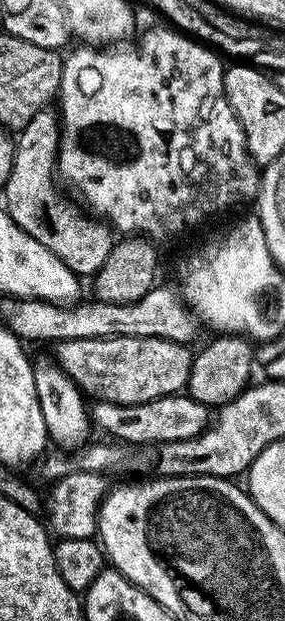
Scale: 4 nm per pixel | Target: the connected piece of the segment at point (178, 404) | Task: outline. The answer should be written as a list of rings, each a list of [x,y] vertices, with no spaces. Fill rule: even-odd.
[[[166,395],[148,403],[137,405],[121,405],[120,403],[96,402],[90,408],[92,424],[104,431],[104,436],[121,443],[136,445],[154,445],[169,441],[185,441],[189,437],[197,437],[211,422],[212,412],[201,401],[193,401],[190,395]]]

